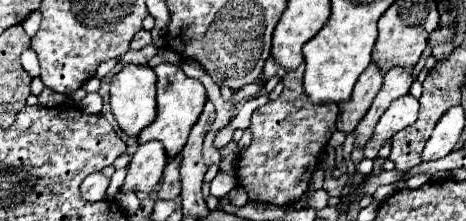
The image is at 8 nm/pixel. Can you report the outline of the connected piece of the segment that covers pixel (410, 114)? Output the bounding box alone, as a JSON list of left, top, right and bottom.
[363,94,419,159]

